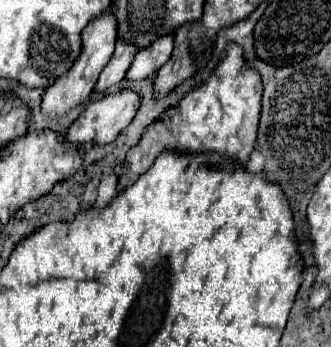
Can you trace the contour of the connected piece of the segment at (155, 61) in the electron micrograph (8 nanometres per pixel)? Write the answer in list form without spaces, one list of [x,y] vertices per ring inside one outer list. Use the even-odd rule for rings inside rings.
[[[167,35],[163,39],[159,39],[159,43],[153,43],[151,47],[137,51],[135,61],[131,63],[129,71],[127,71],[127,79],[129,81],[141,81],[151,77],[155,71],[159,71],[167,59],[171,57],[173,51],[173,37]]]

